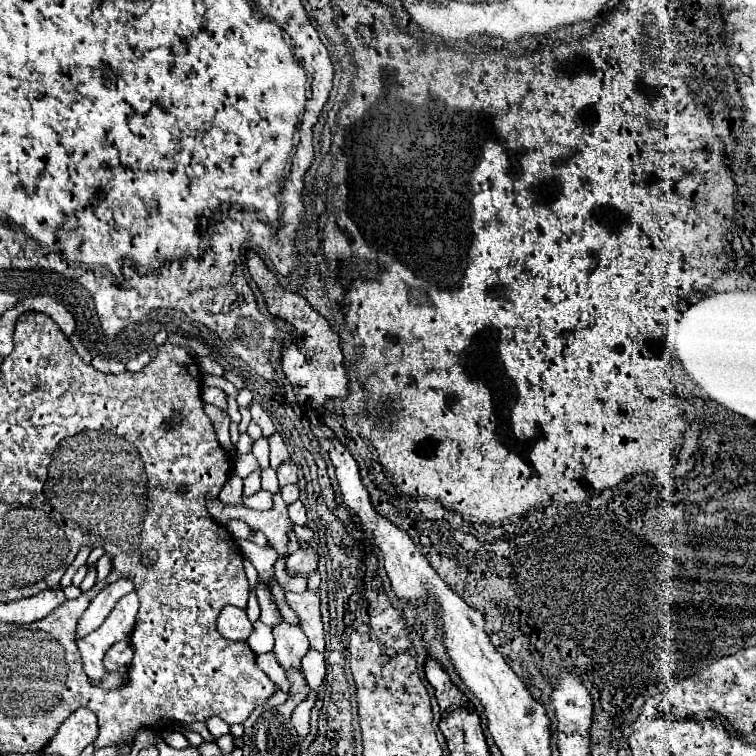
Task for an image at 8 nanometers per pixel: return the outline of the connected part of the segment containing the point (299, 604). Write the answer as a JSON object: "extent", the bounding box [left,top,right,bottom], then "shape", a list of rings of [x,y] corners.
{"extent":[286,588,324,650],"shape":[[[306,588],[306,592],[286,592],[286,600],[300,618],[300,628],[310,640],[312,650],[324,650],[324,630],[320,622],[320,594]]]}

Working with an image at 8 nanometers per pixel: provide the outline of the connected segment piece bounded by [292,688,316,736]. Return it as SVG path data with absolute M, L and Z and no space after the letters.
M312 688L312 690L310 690L308 698L306 698L304 702L300 702L300 704L298 704L298 708L296 708L296 710L294 710L294 714L292 714L292 724L294 724L294 728L298 730L298 734L300 734L300 736L306 736L306 734L308 734L308 730L310 730L308 720L310 720L310 710L312 710L314 702L316 702L316 688Z

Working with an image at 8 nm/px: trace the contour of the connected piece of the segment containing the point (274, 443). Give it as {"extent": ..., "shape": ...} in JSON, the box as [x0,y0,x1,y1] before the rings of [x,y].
{"extent":[268,434,290,468],"shape":[[[272,434],[268,440],[270,440],[270,466],[272,468],[278,468],[284,460],[290,458],[288,456],[288,450],[286,450],[280,434]]]}

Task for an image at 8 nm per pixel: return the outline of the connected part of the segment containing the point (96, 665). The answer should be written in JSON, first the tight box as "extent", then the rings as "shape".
{"extent":[78,592,138,680],"shape":[[[132,592],[120,598],[120,602],[116,602],[116,606],[112,608],[112,612],[98,630],[78,640],[82,666],[90,680],[102,680],[102,676],[106,674],[106,668],[102,666],[106,650],[112,644],[130,638],[136,614],[138,614],[138,596]]]}

